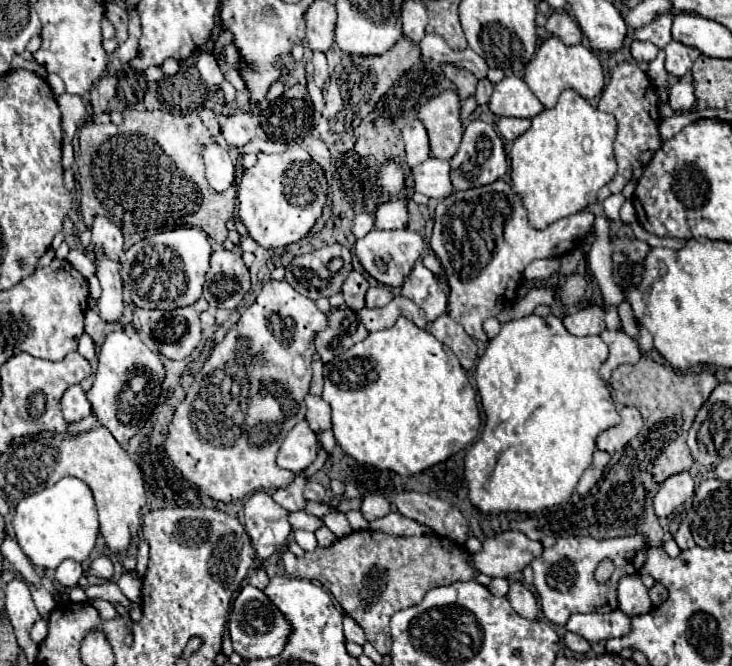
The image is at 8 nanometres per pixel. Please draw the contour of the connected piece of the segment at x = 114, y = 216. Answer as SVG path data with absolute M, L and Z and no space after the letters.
M167 109L157 111L125 111L121 125L97 125L87 121L79 129L79 187L81 187L81 213L85 227L89 229L95 215L107 217L111 223L121 227L125 233L159 233L163 229L177 227L199 227L217 243L227 239L225 223L235 217L237 189L217 193L205 179L205 165L199 155L199 135L207 133L201 119L193 113L173 115Z

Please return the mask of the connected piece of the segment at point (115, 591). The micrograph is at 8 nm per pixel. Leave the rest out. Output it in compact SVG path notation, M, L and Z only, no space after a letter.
M105 581L105 583L101 583L101 585L91 585L91 587L87 587L85 589L85 593L87 593L87 597L89 599L105 599L105 601L109 601L109 603L113 603L113 605L123 605L127 611L131 611L131 601L121 593L121 589L113 583L113 581Z

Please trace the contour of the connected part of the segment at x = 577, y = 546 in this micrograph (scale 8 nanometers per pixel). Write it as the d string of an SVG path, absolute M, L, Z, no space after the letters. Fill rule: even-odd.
M559 537L557 543L541 557L537 557L531 567L535 573L533 585L539 595L541 609L545 617L555 625L565 625L573 613L607 613L617 609L617 581L623 575L639 573L645 563L645 537L617 537L617 539L593 539L593 537ZM603 559L611 559L615 571L611 579L601 585L595 581L593 573Z

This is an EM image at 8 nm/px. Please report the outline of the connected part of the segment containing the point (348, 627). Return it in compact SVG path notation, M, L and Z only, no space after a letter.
M345 617L343 625L345 625L345 639L347 641L353 641L357 645L365 645L365 641L367 641L365 633L363 633L363 629L351 617Z

